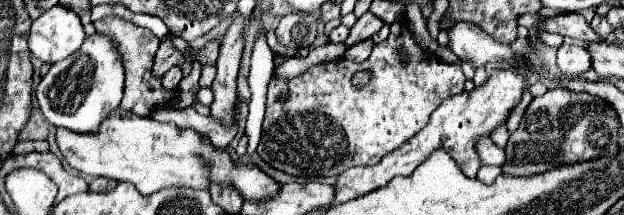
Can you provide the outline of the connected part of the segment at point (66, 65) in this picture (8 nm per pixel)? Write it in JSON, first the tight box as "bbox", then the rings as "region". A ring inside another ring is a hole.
{"bbox":[35,33,123,133],"region":[[[95,33],[85,37],[79,51],[71,57],[53,63],[49,73],[35,89],[37,103],[55,127],[65,127],[77,133],[95,133],[99,123],[119,107],[123,97],[123,57],[111,35]]]}

